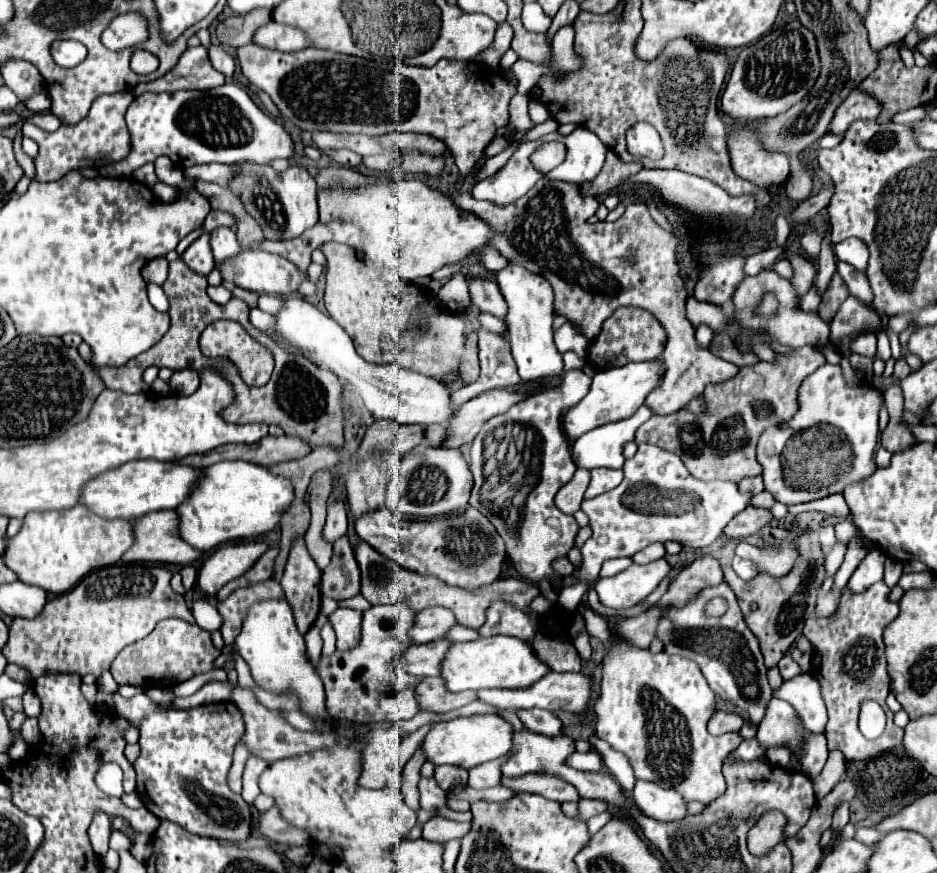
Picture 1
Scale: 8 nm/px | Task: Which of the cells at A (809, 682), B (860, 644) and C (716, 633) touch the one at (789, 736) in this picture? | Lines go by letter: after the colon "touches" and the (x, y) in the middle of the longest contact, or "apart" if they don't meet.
A: touches (798, 715)
B: touches (826, 741)
C: touches (765, 710)

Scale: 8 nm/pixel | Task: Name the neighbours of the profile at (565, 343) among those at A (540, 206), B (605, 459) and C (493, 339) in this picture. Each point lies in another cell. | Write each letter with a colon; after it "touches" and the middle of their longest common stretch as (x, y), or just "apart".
A: touches (585, 335)
B: apart
C: apart

